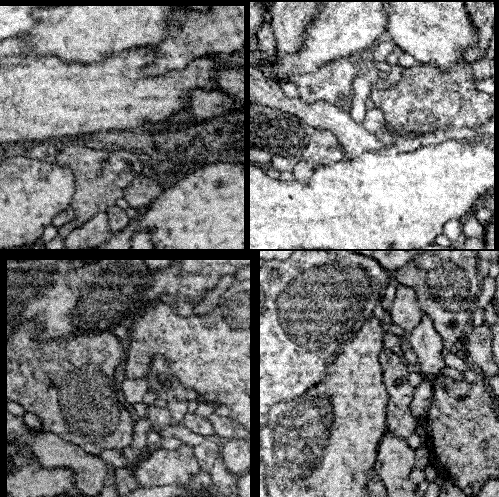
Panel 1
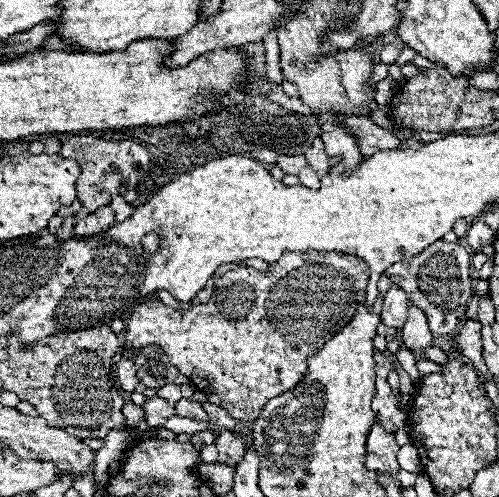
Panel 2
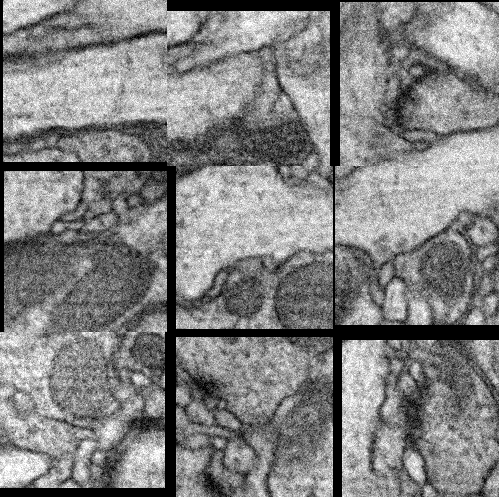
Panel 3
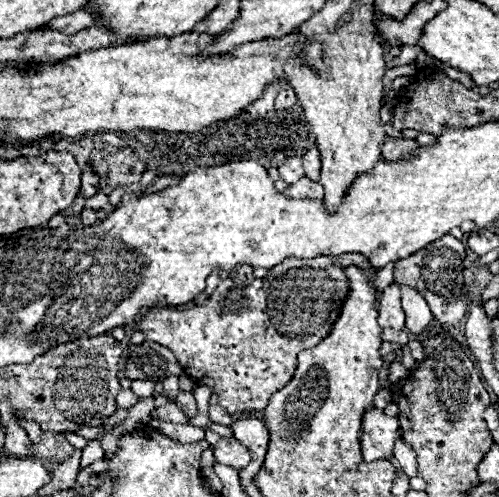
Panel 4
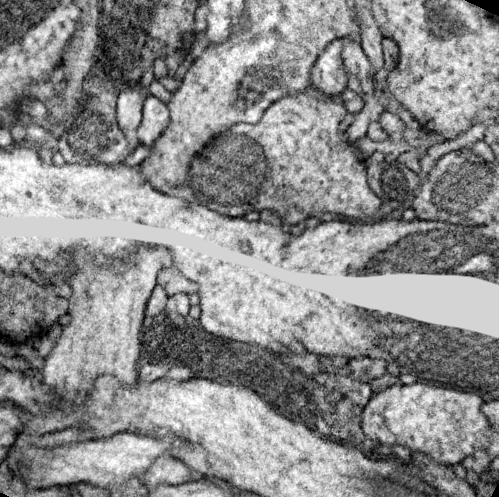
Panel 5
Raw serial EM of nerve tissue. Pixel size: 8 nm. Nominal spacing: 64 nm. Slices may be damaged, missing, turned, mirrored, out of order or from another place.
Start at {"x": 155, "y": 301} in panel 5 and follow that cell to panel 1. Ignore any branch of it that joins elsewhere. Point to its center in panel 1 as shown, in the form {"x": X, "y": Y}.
{"x": 322, "y": 149}

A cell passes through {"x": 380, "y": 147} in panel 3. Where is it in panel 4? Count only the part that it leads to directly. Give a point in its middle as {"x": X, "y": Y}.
{"x": 396, "y": 150}

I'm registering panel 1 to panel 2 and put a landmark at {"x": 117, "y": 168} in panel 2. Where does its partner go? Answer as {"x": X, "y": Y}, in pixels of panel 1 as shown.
{"x": 111, "y": 174}

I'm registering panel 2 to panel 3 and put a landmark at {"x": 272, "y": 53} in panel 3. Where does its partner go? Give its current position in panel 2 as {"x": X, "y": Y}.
{"x": 275, "y": 43}

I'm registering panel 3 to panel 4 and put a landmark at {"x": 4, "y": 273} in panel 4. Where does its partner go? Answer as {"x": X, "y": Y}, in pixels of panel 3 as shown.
{"x": 8, "y": 278}

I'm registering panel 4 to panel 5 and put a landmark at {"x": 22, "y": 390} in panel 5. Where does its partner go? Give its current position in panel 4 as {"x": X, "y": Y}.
{"x": 394, "y": 33}

